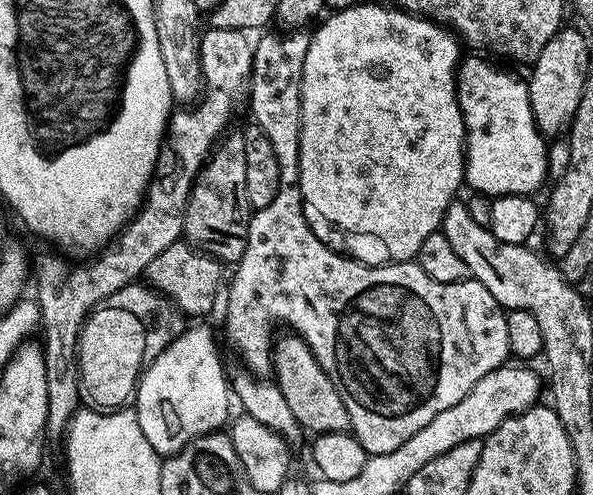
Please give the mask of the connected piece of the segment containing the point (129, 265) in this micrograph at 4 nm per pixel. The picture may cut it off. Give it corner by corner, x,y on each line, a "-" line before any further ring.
207,30
199,37
199,61
203,71
203,90
201,99
190,108
180,107
172,111
171,121
167,124
165,137
166,147
171,148
175,155
175,168
167,173
156,175
147,187
147,194
143,198
143,205
135,214
135,219
126,224
119,233
117,242
103,249
102,252
92,255
86,262
79,262
76,268
70,268
62,255
54,251
47,252
44,256
34,257
33,260
33,292
39,305
39,319
41,321
41,347
45,358
45,380
49,382
49,414
47,415
46,439
62,441
67,435
67,427
76,412
80,411
81,401
79,398
79,331
83,329
88,315
95,311
100,304
110,298
117,290
136,283
146,273
149,262
165,250
165,246
173,246
183,236
183,223
185,222
185,210
187,199
191,196
191,185
194,184
199,171
207,162
216,144
228,131
231,119
239,108
239,103
246,101
249,96
251,71
253,70
253,40
247,32
234,32
233,30

